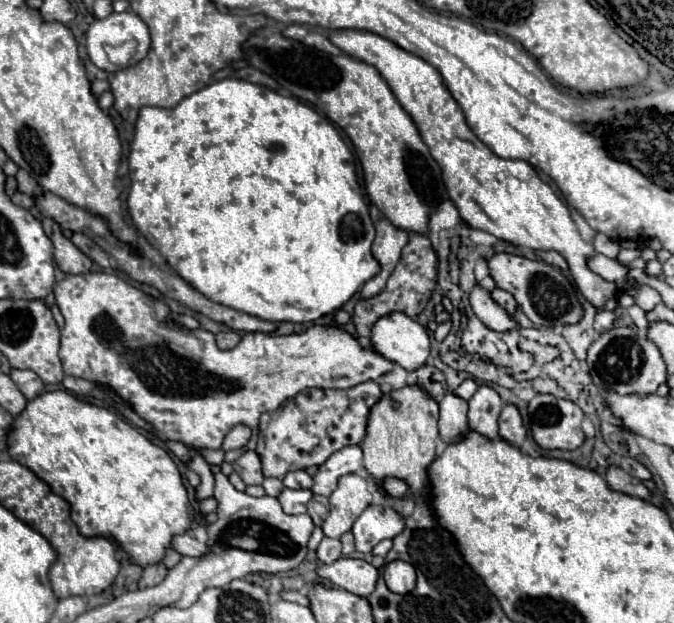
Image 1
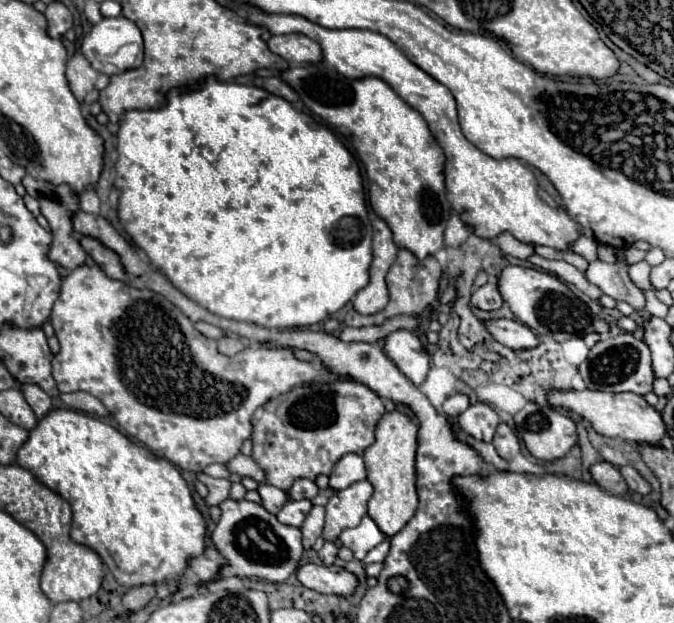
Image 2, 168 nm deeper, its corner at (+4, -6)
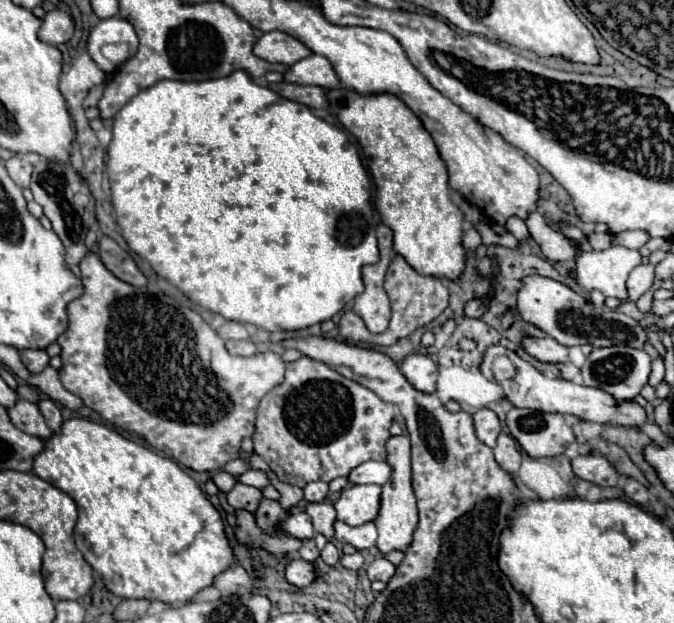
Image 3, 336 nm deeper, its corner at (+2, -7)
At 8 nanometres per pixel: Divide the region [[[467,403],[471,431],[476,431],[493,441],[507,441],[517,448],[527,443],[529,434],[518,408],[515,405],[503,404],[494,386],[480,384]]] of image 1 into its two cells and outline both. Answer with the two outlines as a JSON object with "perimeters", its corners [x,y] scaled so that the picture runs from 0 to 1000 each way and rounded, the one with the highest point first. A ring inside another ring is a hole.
{"perimeters":[[[[712,616],[699,640],[693,644],[694,681],[699,692],[736,708],[740,705],[740,669],[746,657],[742,632],[733,620]]],[[[746,648],[740,669],[740,705],[752,708],[757,714],[773,719],[782,711],[785,697],[776,681],[776,671],[764,650]]]]}

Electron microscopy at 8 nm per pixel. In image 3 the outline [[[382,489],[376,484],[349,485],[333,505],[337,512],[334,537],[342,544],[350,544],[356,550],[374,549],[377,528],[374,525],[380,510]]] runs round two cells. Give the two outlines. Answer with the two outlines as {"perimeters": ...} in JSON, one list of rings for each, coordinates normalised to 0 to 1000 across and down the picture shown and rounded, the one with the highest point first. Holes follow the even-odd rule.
{"perimeters":[[[[519,777],[494,809],[500,833],[525,846],[555,836],[564,819],[565,790],[558,777]]],[[[497,835],[496,862],[507,873],[519,873],[528,883],[543,886],[540,880],[555,881],[559,868],[559,848],[555,838],[543,838],[534,844],[518,844],[512,838]]]]}

